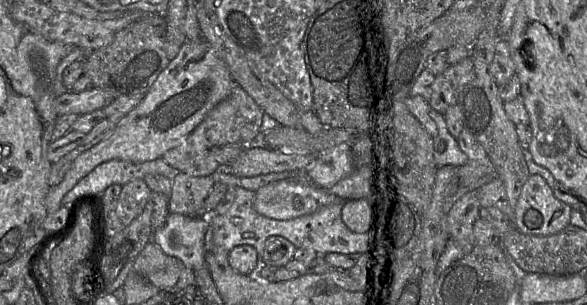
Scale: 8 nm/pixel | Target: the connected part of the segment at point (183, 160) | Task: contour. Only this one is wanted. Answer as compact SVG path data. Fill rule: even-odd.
M236 85L230 95L218 103L205 119L189 134L178 147L168 150L162 158L171 167L189 176L210 176L221 169L220 164L210 154L214 146L243 145L261 132L264 112L245 90Z

